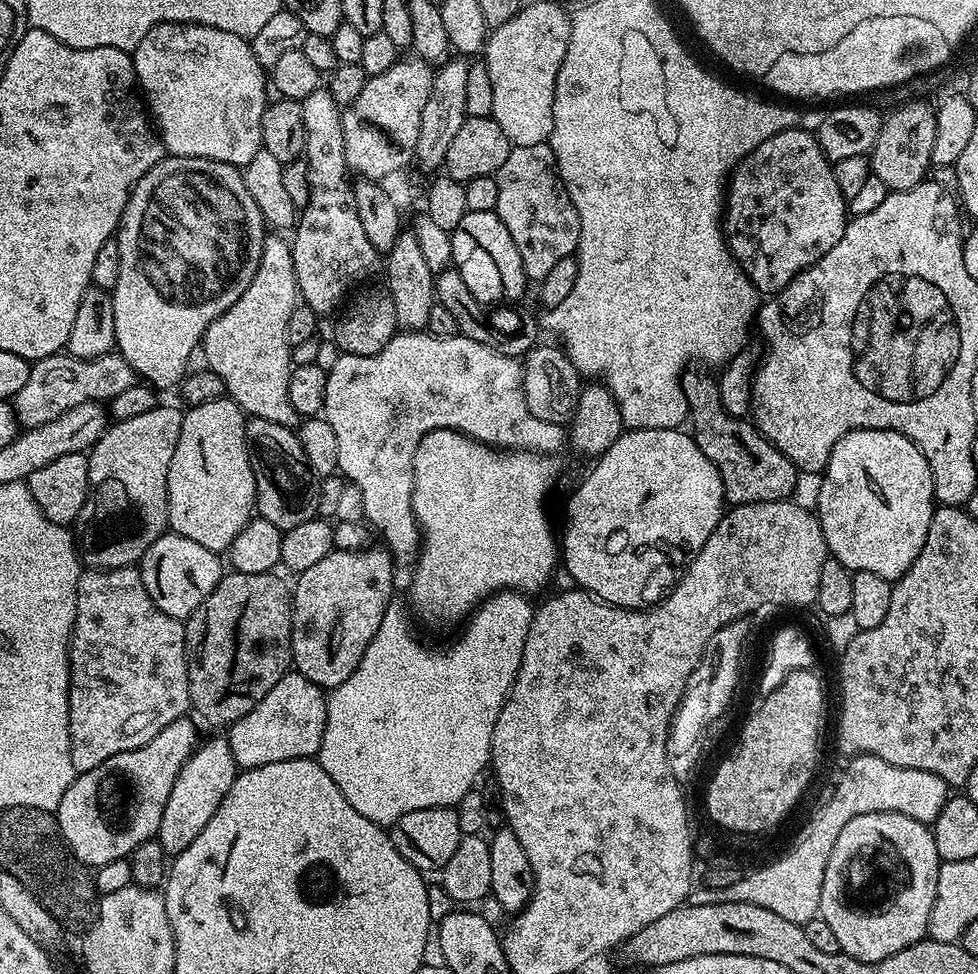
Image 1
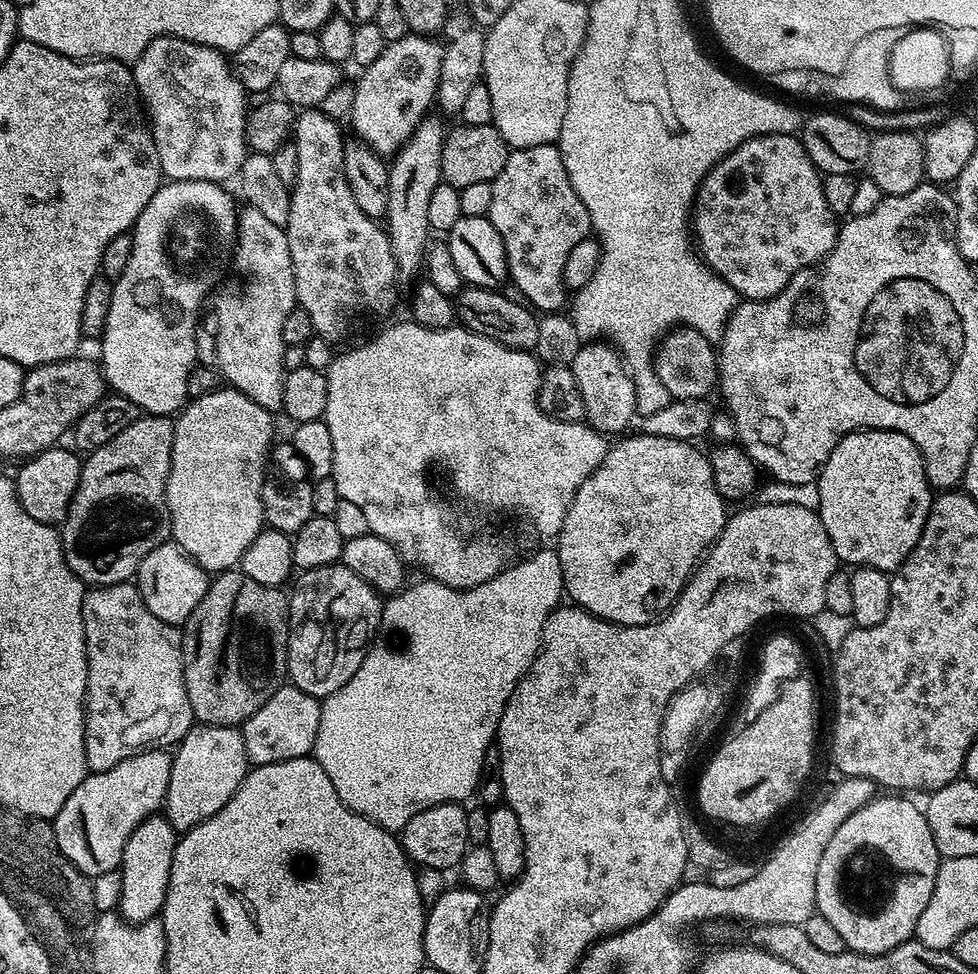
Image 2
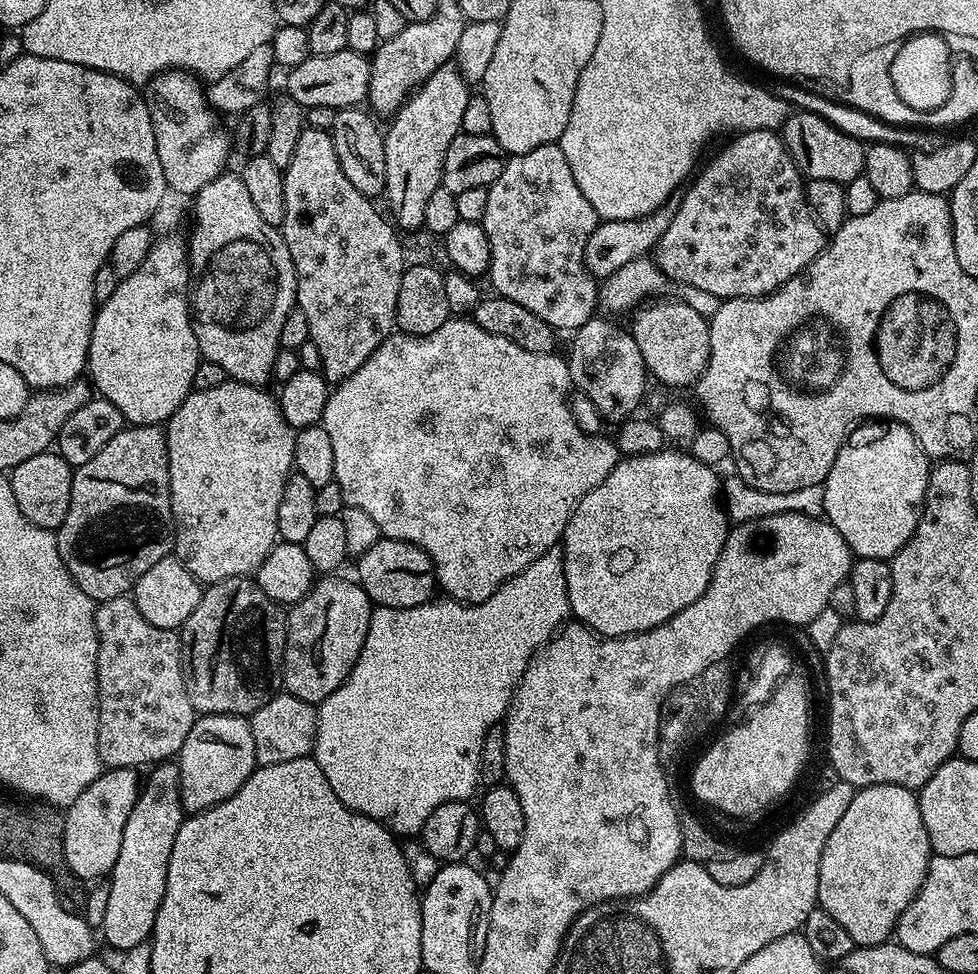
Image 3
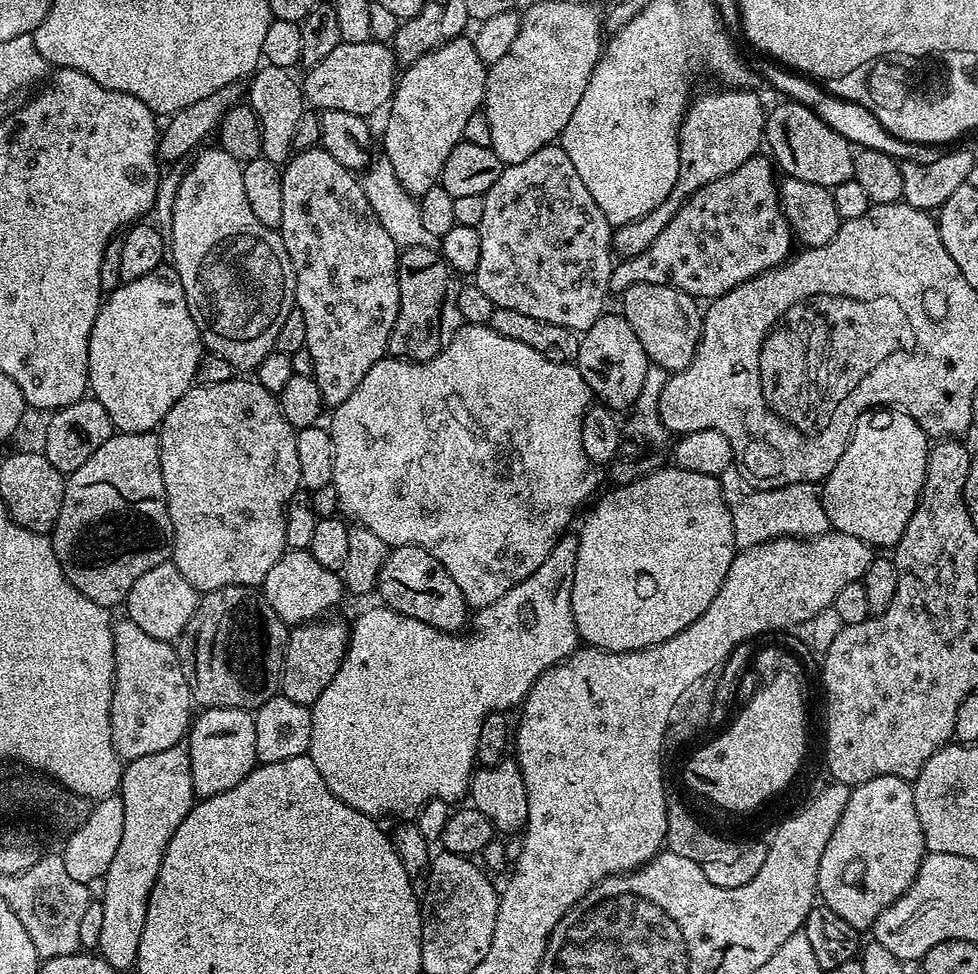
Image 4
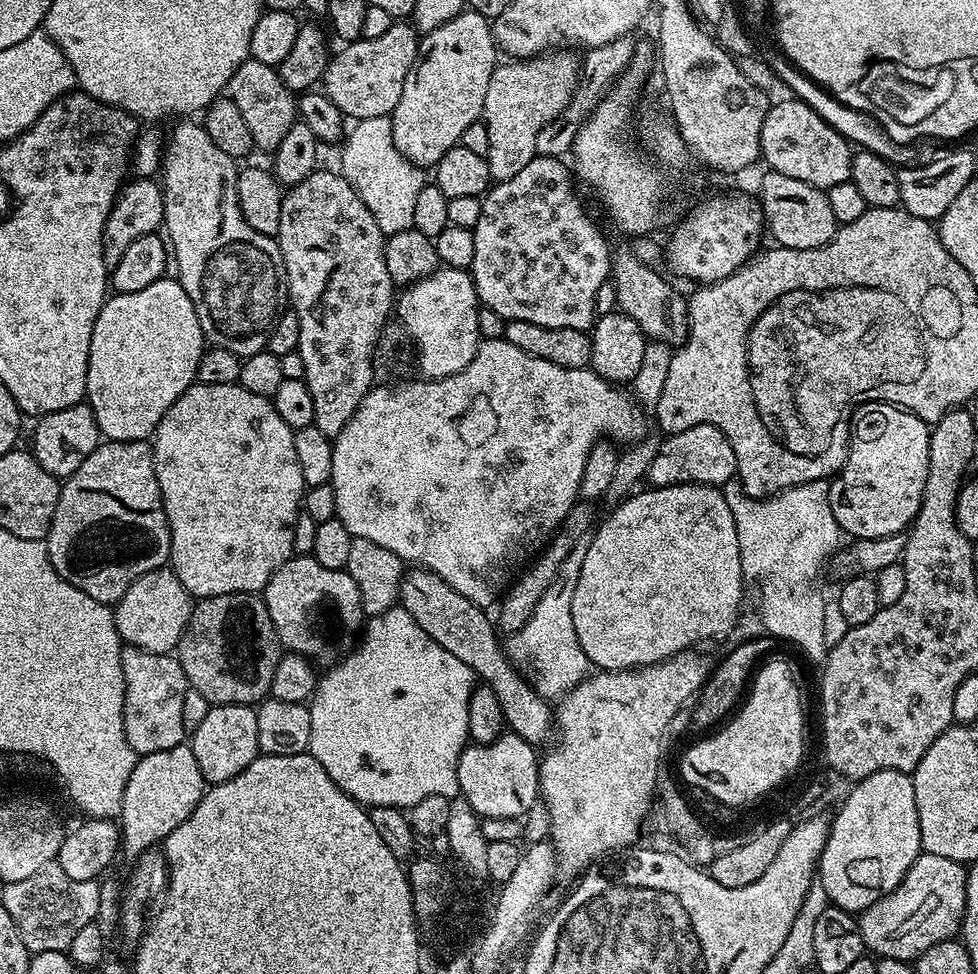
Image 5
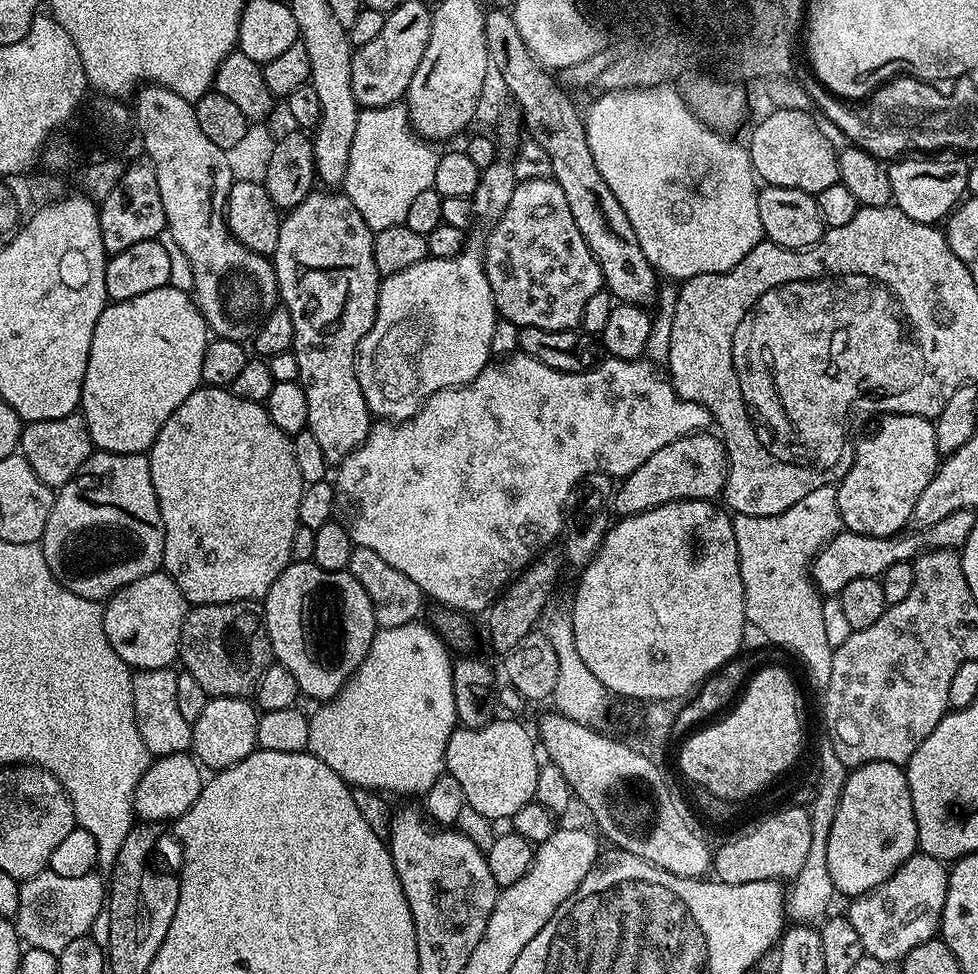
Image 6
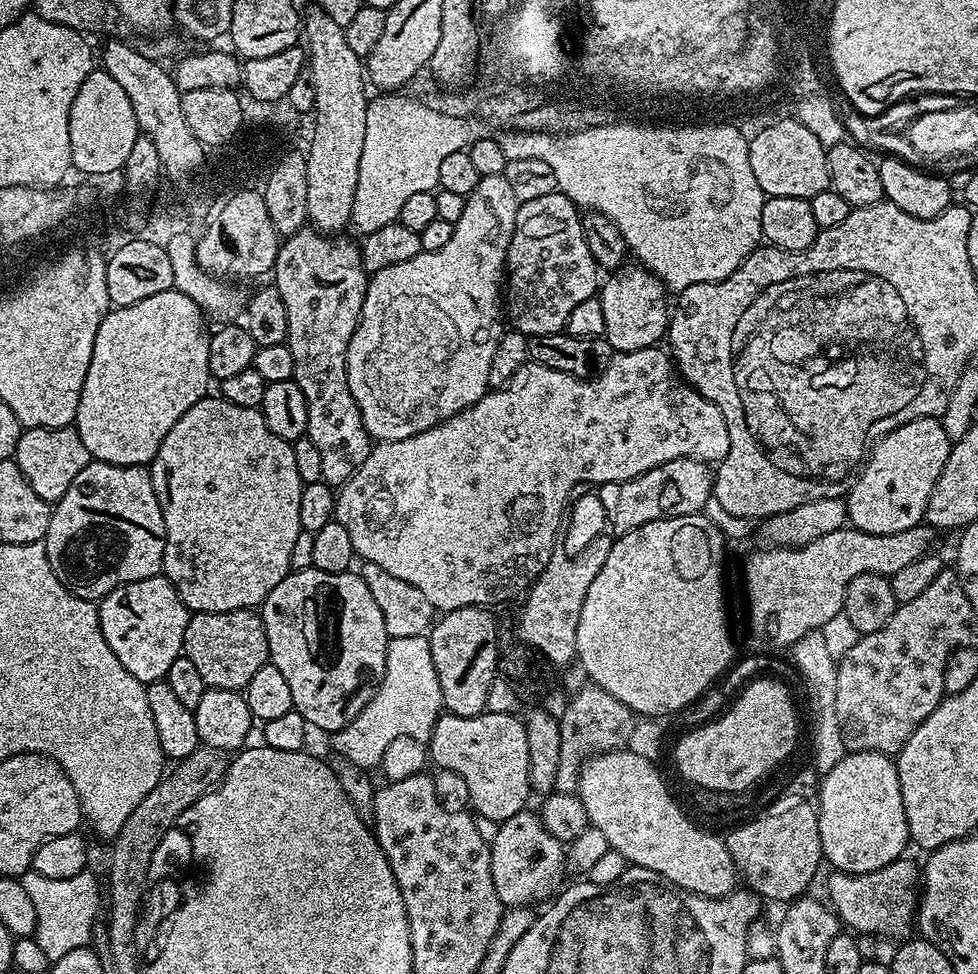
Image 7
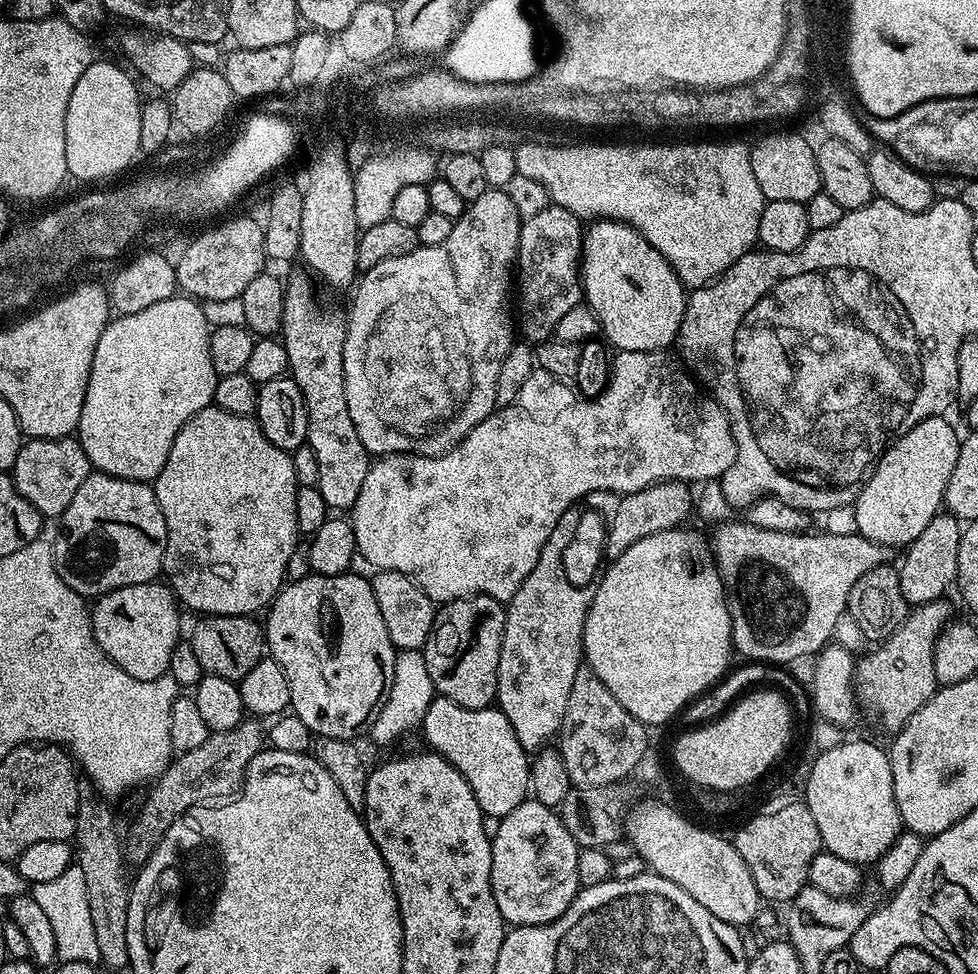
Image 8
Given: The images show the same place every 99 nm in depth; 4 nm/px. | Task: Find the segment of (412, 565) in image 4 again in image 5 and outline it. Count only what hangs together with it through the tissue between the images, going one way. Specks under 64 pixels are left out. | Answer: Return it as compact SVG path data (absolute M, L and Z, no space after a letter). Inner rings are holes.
M419 566L405 571L400 582L398 604L408 611L410 618L414 618L418 626L422 626L422 630L426 630L426 634L430 634L430 638L434 638L434 642L438 642L438 646L450 650L454 658L466 662L466 666L470 666L487 687L496 691L505 725L511 731L517 732L523 740L534 746L549 743L550 733L554 728L553 709L548 709L549 701L541 696L529 681L527 684L519 676L521 673L509 660L501 641L500 644L496 641L498 632L494 627L493 617L488 617L484 613L487 611L481 605L470 602L470 598L462 598L462 594L458 594L458 590L450 586L450 582L438 578L438 574L434 574L429 568Z

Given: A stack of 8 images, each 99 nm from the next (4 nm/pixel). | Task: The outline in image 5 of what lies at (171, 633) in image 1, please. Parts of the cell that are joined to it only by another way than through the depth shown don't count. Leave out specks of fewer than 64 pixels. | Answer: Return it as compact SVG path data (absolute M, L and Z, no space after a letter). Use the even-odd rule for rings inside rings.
M131 646L121 647L122 676L125 678L124 716L126 740L137 757L169 751L185 743L182 726L182 698L188 693L188 679L175 655L151 652Z

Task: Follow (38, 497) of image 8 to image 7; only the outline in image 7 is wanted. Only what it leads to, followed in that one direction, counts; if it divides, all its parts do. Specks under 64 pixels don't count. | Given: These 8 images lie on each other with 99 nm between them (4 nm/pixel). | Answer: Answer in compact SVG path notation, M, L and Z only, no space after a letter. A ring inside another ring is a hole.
M75 427L67 428L26 428L21 431L14 457L16 465L22 470L26 482L34 486L34 494L47 504L55 505L56 501L70 490L74 478L82 474L89 464L90 457L86 445L77 434Z

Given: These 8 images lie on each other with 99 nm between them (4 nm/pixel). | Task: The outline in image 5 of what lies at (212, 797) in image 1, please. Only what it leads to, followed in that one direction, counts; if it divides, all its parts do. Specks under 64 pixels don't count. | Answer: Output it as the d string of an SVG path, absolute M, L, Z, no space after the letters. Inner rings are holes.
M217 704L206 714L198 730L190 733L190 745L198 768L209 785L221 784L246 770L261 755L258 746L256 708L247 704Z

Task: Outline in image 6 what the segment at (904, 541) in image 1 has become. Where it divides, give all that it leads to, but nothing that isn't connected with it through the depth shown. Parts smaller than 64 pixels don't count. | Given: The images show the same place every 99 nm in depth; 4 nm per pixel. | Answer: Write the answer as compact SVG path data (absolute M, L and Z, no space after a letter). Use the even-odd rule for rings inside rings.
M884 414L880 421L861 438L855 441L852 465L839 484L835 485L841 525L847 531L867 536L894 536L909 527L915 503L936 474L942 457L936 445L936 426L927 416L897 416Z

